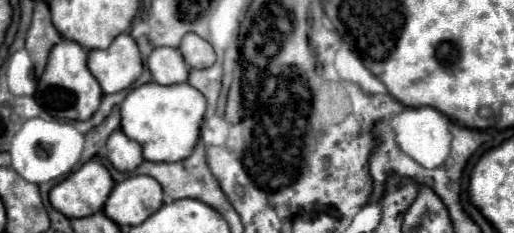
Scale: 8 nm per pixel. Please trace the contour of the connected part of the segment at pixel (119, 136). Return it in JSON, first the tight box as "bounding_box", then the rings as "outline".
{"bounding_box":[107,129,143,171],"outline":[[[121,129],[113,131],[107,141],[107,159],[111,165],[119,171],[135,171],[143,163],[143,151],[141,145],[133,139],[129,139]]]}

